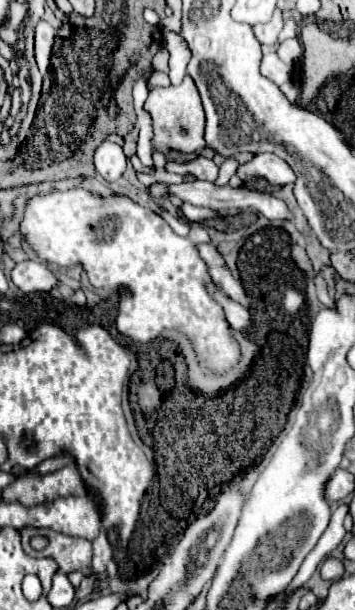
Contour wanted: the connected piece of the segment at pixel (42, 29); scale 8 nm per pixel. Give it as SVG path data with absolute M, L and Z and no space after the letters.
M39 21L35 27L35 59L41 73L47 73L49 69L53 37L55 37L55 29L47 21Z

